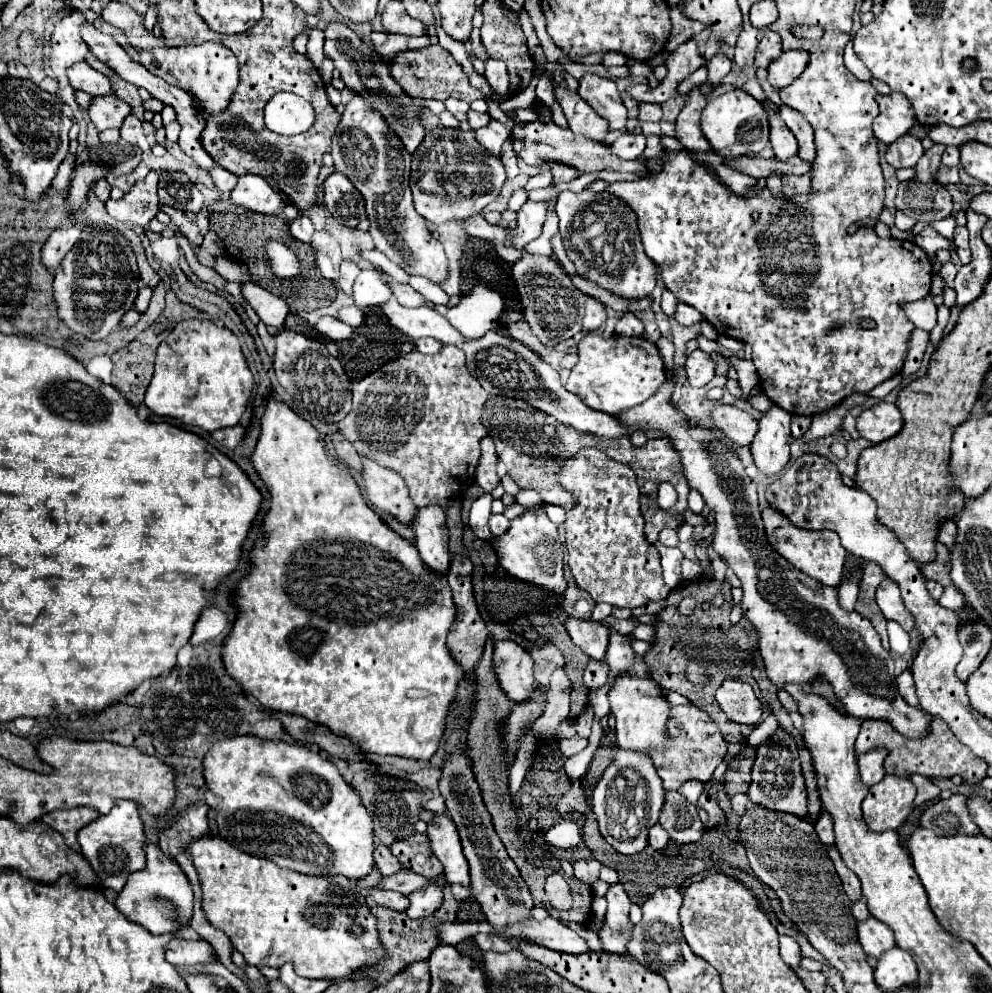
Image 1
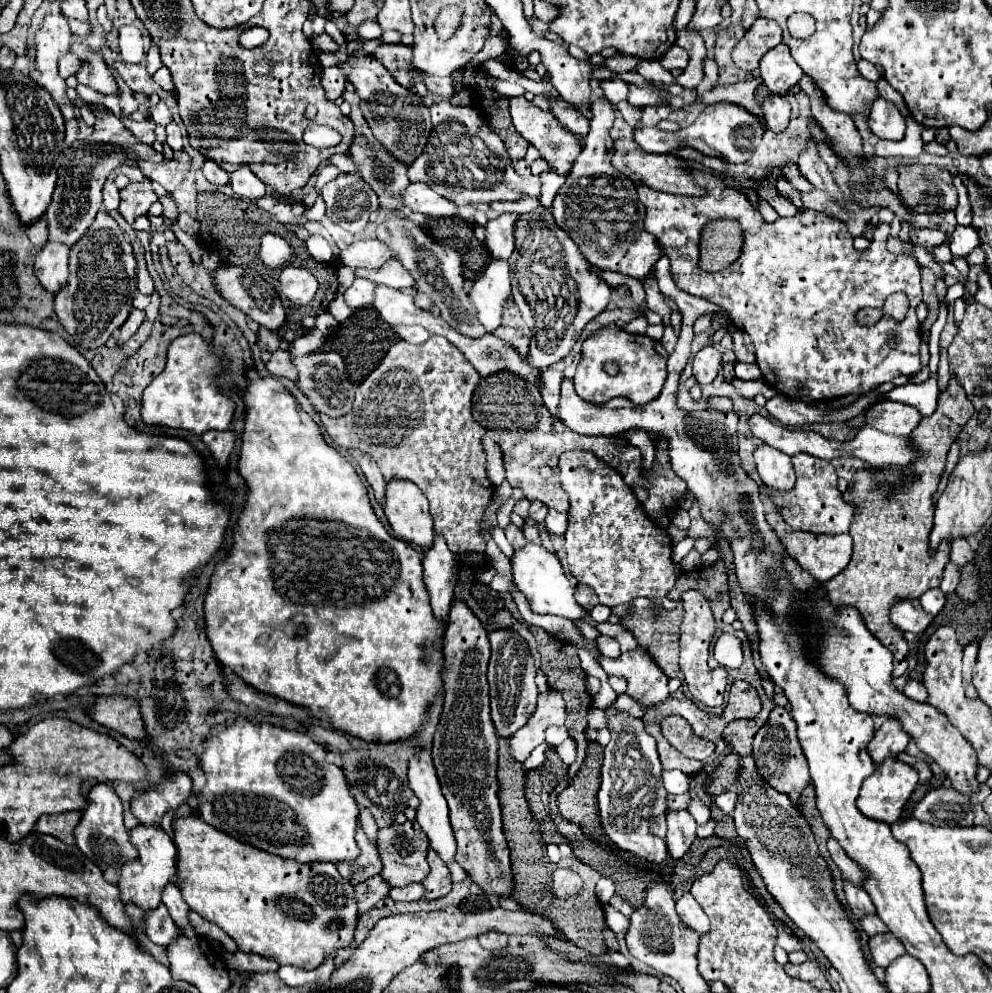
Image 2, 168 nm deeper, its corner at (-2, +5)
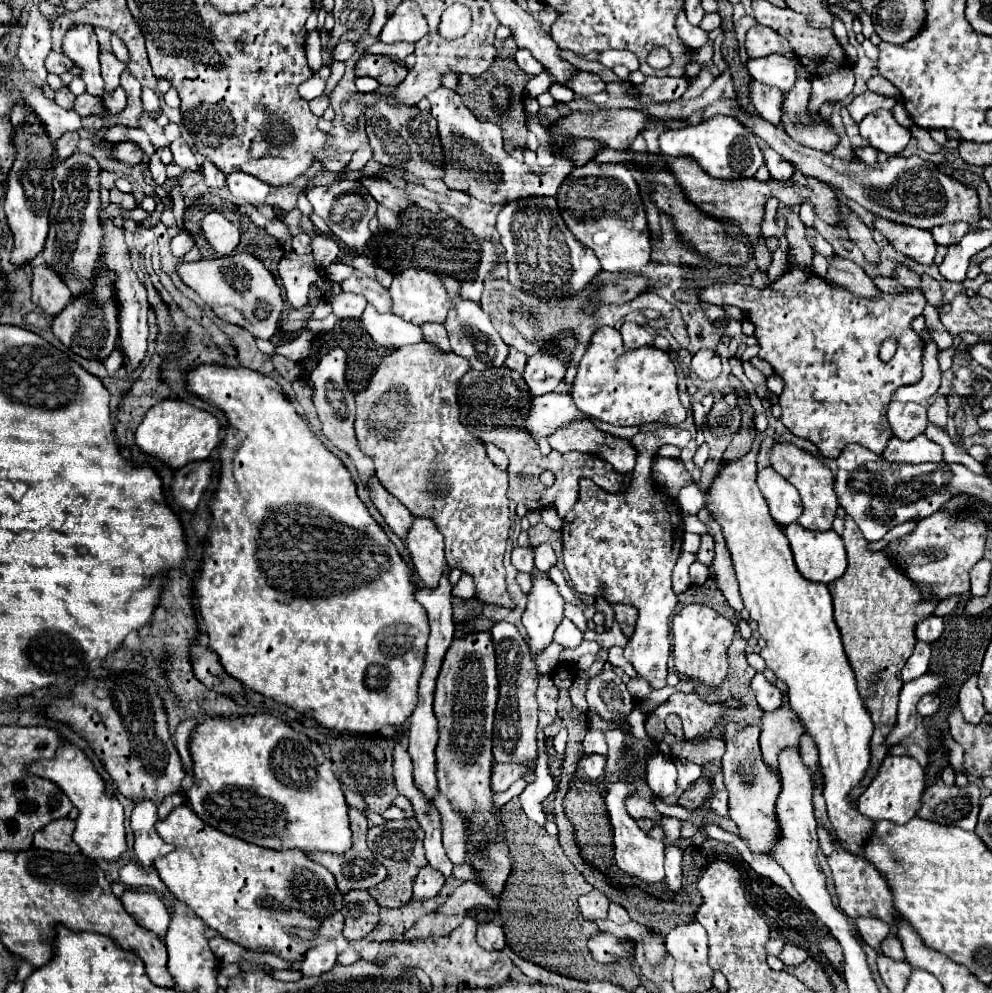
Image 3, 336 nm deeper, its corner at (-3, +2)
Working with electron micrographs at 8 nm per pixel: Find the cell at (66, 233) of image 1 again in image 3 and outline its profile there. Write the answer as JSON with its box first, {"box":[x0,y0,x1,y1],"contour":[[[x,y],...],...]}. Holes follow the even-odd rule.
{"box":[31,264,71,316],"contour":[[[45,264],[33,268],[31,290],[33,290],[31,300],[49,316],[55,316],[71,300],[69,288],[51,268],[45,268]]]}

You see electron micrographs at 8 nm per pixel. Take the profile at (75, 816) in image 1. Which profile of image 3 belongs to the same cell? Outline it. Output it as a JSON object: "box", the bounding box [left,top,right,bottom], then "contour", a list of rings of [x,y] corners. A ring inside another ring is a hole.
{"box":[33,818,79,852],"contour":[[[61,818],[55,822],[49,822],[41,830],[35,832],[33,846],[41,850],[51,850],[51,852],[79,852],[79,846],[73,842],[71,834],[75,830],[75,822],[69,818]]]}

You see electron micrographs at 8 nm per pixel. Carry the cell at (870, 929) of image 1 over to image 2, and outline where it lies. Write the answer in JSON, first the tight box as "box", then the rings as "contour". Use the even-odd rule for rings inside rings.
{"box":[868,933,906,967],"contour":[[[878,933],[878,935],[870,937],[868,947],[872,953],[872,961],[878,967],[888,967],[896,957],[906,953],[902,947],[902,941],[898,941],[898,937],[894,937],[894,933]]]}

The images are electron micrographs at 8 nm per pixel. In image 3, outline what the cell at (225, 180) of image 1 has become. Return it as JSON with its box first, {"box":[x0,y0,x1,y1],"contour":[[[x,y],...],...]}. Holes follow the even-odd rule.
{"box":[203,160,225,188],"contour":[[[205,160],[205,164],[203,164],[203,176],[205,176],[207,186],[211,186],[211,188],[225,186],[225,174],[219,172],[219,168],[215,168],[215,164],[211,164],[209,160]]]}

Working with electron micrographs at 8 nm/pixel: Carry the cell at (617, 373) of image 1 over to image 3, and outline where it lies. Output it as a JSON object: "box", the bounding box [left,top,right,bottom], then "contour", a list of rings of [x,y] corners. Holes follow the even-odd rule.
{"box":[571,326,687,426],"contour":[[[601,326],[591,336],[571,396],[583,414],[613,426],[641,426],[647,422],[677,426],[687,418],[687,410],[679,402],[675,364],[669,354],[653,346],[625,350],[619,330],[611,326]]]}

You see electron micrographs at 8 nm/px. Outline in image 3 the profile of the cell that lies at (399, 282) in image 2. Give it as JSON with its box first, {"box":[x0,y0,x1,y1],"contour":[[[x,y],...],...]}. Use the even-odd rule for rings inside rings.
{"box":[325,262,351,282],"contour":[[[333,262],[333,264],[329,264],[329,266],[325,268],[325,276],[327,276],[331,282],[341,282],[341,280],[345,280],[349,274],[351,274],[351,266],[345,266],[345,264],[341,264],[341,262]]]}

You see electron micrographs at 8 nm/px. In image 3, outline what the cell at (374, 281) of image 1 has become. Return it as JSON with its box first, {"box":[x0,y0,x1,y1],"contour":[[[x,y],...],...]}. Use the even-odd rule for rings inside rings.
{"box":[331,292,365,318],"contour":[[[341,292],[335,298],[331,298],[331,306],[337,318],[359,318],[365,308],[365,298],[359,294]]]}

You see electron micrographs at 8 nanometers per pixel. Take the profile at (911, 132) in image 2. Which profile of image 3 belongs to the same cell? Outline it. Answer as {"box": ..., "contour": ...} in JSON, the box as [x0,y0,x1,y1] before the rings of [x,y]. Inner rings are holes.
{"box":[853,146,877,162],"contour":[[[863,146],[863,148],[853,148],[853,154],[859,158],[859,160],[863,160],[863,162],[877,162],[877,150],[875,148],[871,148],[871,146]]]}

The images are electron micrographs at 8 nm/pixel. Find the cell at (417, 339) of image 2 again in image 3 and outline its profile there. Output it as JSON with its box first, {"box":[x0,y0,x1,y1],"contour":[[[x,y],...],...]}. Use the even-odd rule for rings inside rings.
{"box":[361,304,423,348],"contour":[[[367,304],[361,314],[361,324],[369,332],[369,336],[383,348],[401,348],[407,344],[423,342],[421,328],[387,312],[381,314],[373,308],[373,304]]]}

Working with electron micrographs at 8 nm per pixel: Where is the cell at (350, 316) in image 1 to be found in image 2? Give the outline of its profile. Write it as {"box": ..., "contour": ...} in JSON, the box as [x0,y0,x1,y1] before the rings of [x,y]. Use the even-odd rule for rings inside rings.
{"box":[328,293,352,323],"contour":[[[338,293],[336,297],[334,297],[334,301],[330,303],[330,307],[328,307],[328,311],[342,323],[342,321],[346,321],[350,315],[352,315],[352,309],[346,305],[346,301],[344,301],[344,295],[342,293]]]}

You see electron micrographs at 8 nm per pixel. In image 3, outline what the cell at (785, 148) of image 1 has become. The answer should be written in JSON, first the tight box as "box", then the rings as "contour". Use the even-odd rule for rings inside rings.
{"box":[749,80,783,124],"contour":[[[757,80],[749,82],[749,96],[751,102],[755,106],[755,112],[771,122],[771,124],[779,124],[781,122],[781,114],[783,114],[783,92],[779,92],[779,88],[771,88],[767,84],[759,84]]]}

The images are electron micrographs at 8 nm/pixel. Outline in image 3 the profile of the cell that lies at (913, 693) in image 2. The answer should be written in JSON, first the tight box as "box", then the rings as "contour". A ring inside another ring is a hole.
{"box":[917,694,941,716],"contour":[[[927,694],[927,696],[923,696],[923,698],[919,700],[919,704],[917,704],[917,712],[919,712],[921,716],[933,716],[933,714],[939,710],[939,704],[941,704],[939,696],[935,696],[935,694]]]}

